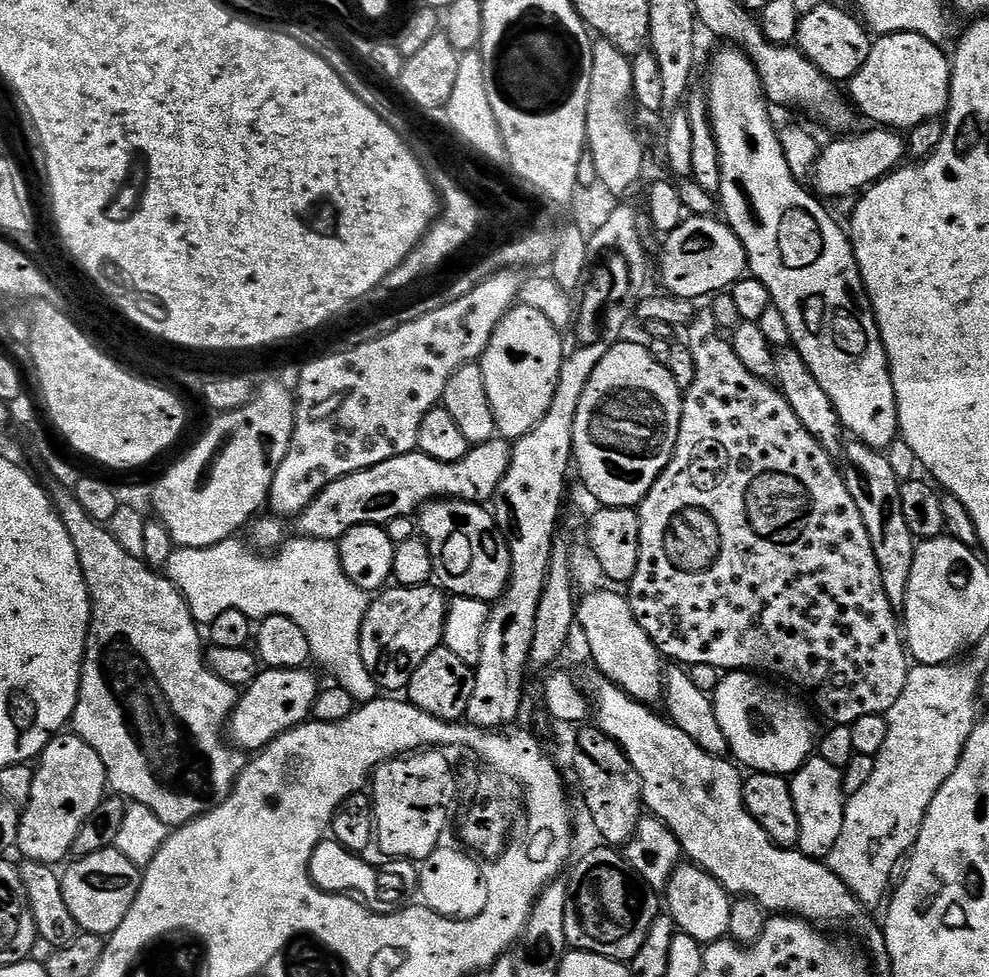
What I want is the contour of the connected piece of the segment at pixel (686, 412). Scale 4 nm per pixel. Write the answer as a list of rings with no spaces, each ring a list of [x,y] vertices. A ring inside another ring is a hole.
[[[711,310],[697,311],[692,323],[686,328],[686,343],[690,354],[694,354],[694,386],[682,396],[684,405],[680,415],[678,442],[666,470],[654,482],[646,498],[638,506],[640,513],[640,553],[638,570],[634,570],[632,583],[627,585],[626,595],[638,626],[646,630],[650,642],[661,657],[680,666],[714,666],[718,670],[755,670],[760,674],[773,672],[796,680],[804,692],[812,695],[815,711],[832,720],[836,726],[851,726],[858,718],[884,716],[898,702],[898,694],[906,686],[910,667],[910,656],[906,651],[906,640],[902,635],[902,624],[897,609],[890,606],[886,589],[882,586],[882,574],[878,570],[878,558],[874,558],[874,546],[870,546],[870,534],[866,534],[866,522],[855,505],[854,498],[844,484],[844,473],[837,461],[812,437],[810,430],[798,422],[798,414],[790,410],[790,402],[779,388],[767,380],[754,378],[738,354],[734,354],[731,343],[718,334],[714,314]]]

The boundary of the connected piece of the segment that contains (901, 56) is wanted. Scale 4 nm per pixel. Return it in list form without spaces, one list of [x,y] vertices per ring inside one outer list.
[[[917,32],[880,36],[858,74],[847,81],[846,92],[855,111],[873,125],[893,130],[910,130],[927,120],[941,119],[948,111],[950,83],[950,60],[944,50]]]

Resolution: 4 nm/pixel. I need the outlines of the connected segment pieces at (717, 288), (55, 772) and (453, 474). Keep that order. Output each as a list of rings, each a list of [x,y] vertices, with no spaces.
[[[689,215],[678,230],[663,237],[664,250],[660,254],[660,284],[669,296],[700,302],[703,296],[723,293],[731,289],[739,280],[745,279],[748,272],[748,255],[734,230],[723,219],[712,216]]]
[[[53,736],[38,757],[34,790],[30,790],[30,802],[20,812],[20,829],[15,843],[15,847],[20,848],[19,855],[25,860],[53,866],[59,865],[59,860],[67,861],[78,830],[106,799],[107,788],[106,766],[102,766],[102,758],[98,758],[92,747],[86,746],[81,736]]]
[[[497,438],[485,444],[471,445],[466,458],[458,458],[458,462],[438,462],[418,450],[378,462],[378,466],[330,482],[330,486],[326,486],[326,490],[295,517],[295,531],[301,536],[311,536],[313,540],[338,542],[354,526],[387,526],[394,518],[419,513],[428,501],[437,498],[484,504],[491,501],[498,490],[498,482],[506,478],[511,453],[512,444]]]

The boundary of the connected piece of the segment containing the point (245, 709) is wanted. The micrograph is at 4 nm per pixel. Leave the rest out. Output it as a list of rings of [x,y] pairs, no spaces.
[[[307,667],[269,668],[261,671],[256,679],[239,693],[236,709],[232,712],[232,716],[226,725],[226,732],[230,737],[231,743],[245,753],[255,754],[261,748],[265,748],[270,742],[274,742],[274,738],[278,738],[292,728],[305,723],[311,717],[316,695],[322,690],[321,685],[316,685],[315,678],[308,671]]]

